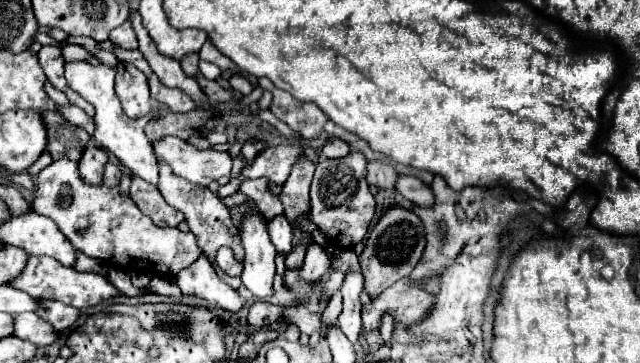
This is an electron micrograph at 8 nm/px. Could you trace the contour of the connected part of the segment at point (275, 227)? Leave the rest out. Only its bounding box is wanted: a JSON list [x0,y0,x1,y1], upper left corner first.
[268,214,294,254]

